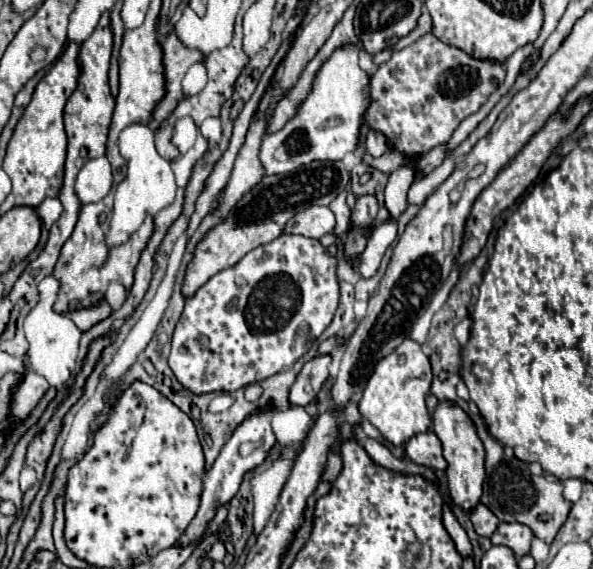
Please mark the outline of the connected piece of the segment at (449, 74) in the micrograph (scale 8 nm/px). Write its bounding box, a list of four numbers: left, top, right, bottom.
[367,33,505,159]

